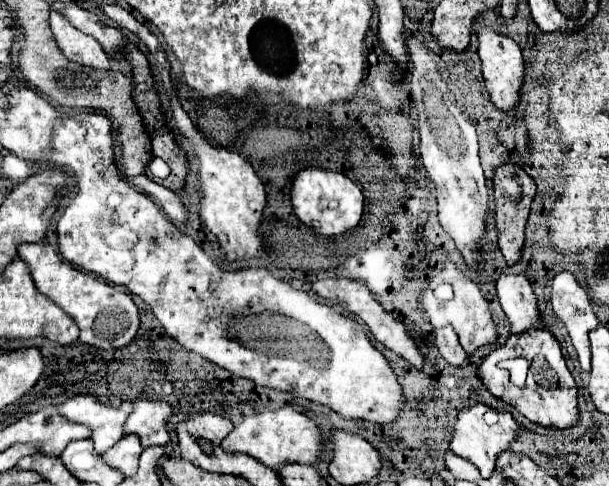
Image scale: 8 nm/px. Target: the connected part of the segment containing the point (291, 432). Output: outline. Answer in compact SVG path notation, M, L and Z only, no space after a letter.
M279 408L269 412L257 412L251 416L245 416L241 424L237 424L221 442L221 448L225 452L239 452L247 454L261 464L265 464L271 470L281 468L287 462L299 462L299 464L315 464L321 450L321 436L317 426L301 412L293 408Z

